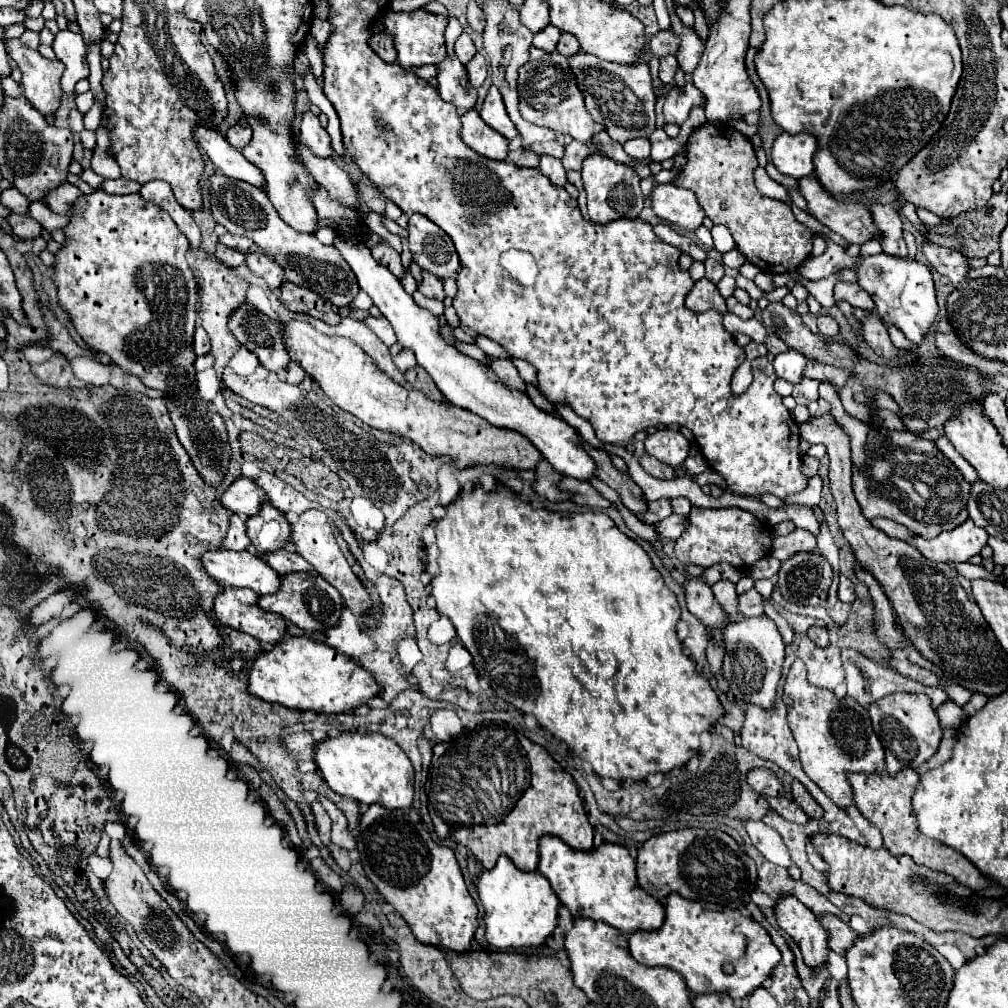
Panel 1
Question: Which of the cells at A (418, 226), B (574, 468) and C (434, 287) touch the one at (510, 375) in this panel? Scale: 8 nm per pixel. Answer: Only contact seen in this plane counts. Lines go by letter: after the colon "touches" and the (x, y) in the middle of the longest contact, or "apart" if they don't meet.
A: apart
B: touches (503, 381)
C: apart

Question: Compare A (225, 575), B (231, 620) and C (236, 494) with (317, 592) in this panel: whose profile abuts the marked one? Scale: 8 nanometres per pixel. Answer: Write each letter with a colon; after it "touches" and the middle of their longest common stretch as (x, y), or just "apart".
A: touches (275, 591)
B: touches (270, 612)
C: apart

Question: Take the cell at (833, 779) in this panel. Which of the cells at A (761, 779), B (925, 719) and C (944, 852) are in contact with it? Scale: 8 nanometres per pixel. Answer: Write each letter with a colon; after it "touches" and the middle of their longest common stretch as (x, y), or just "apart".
A: apart
B: touches (878, 739)
C: touches (862, 773)

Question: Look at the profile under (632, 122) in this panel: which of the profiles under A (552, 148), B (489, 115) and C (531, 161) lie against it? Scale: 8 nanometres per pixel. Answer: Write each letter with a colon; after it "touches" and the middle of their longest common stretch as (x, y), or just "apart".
A: apart
B: apart
C: apart

